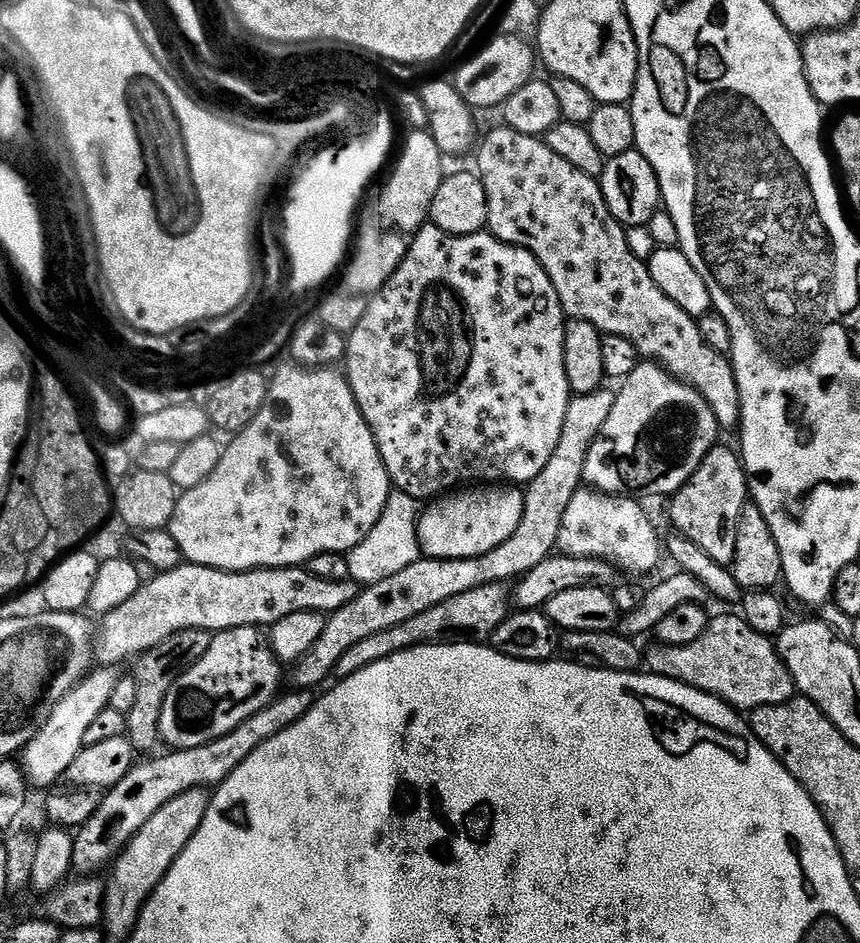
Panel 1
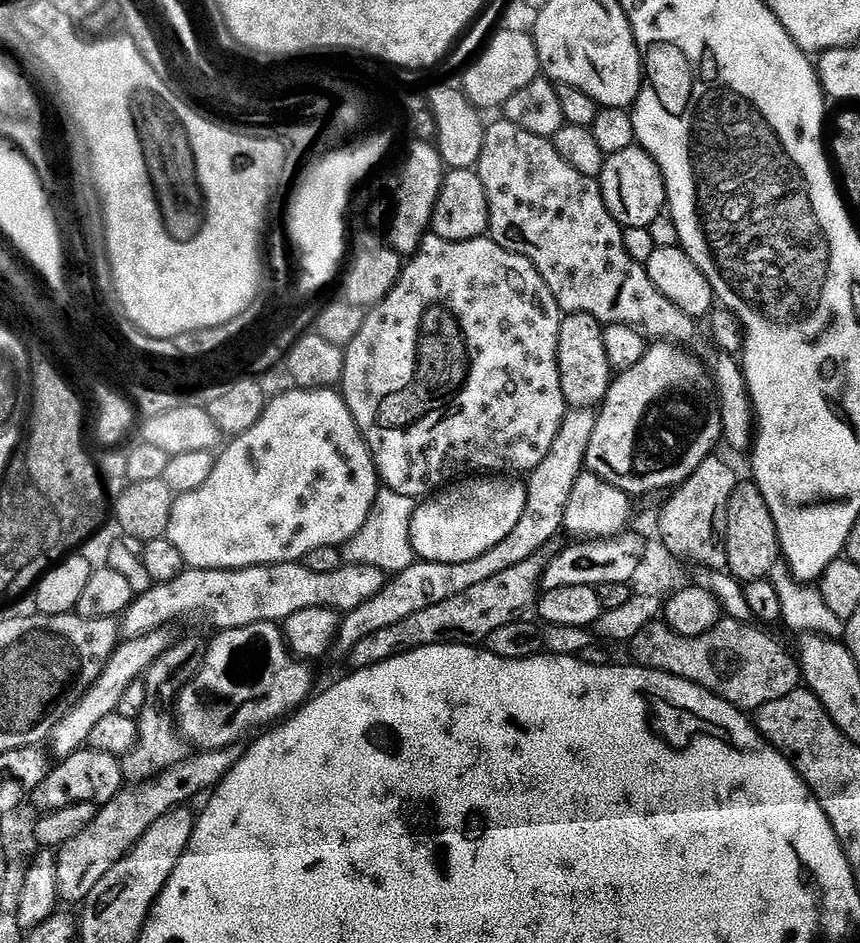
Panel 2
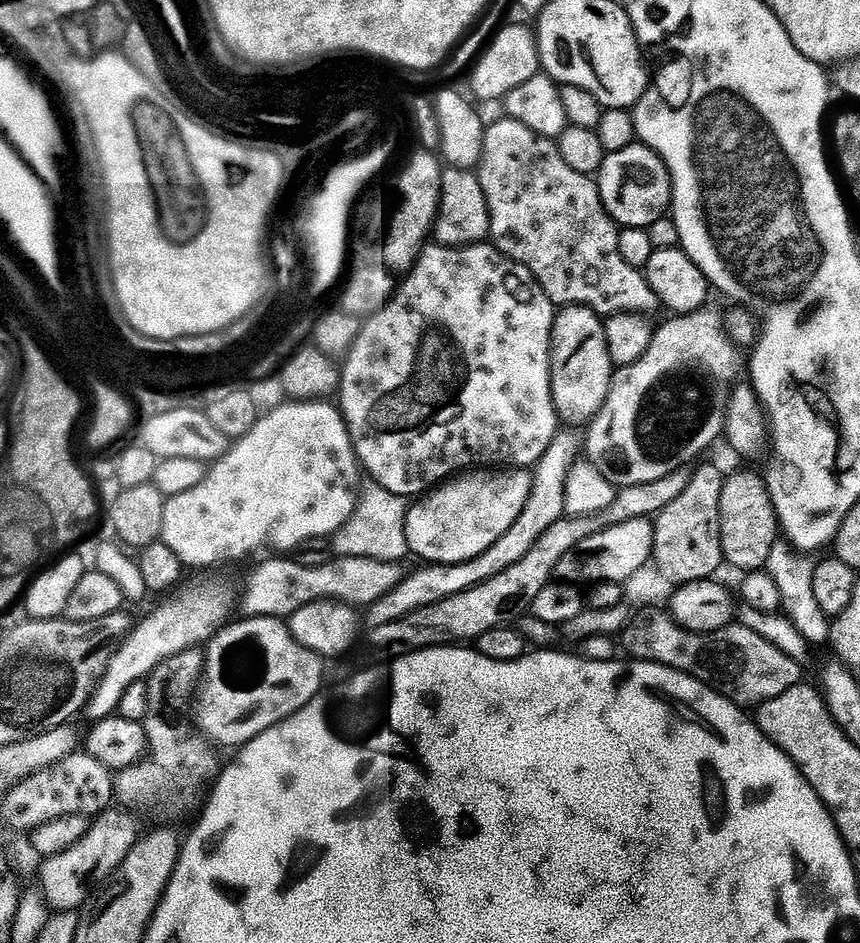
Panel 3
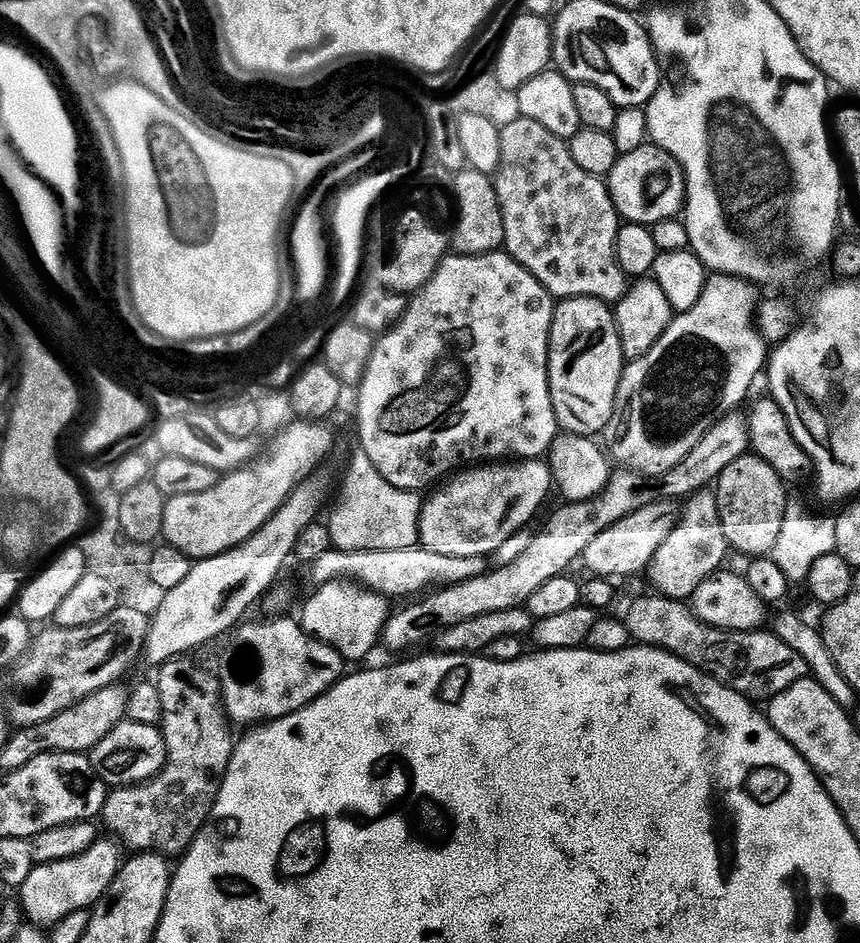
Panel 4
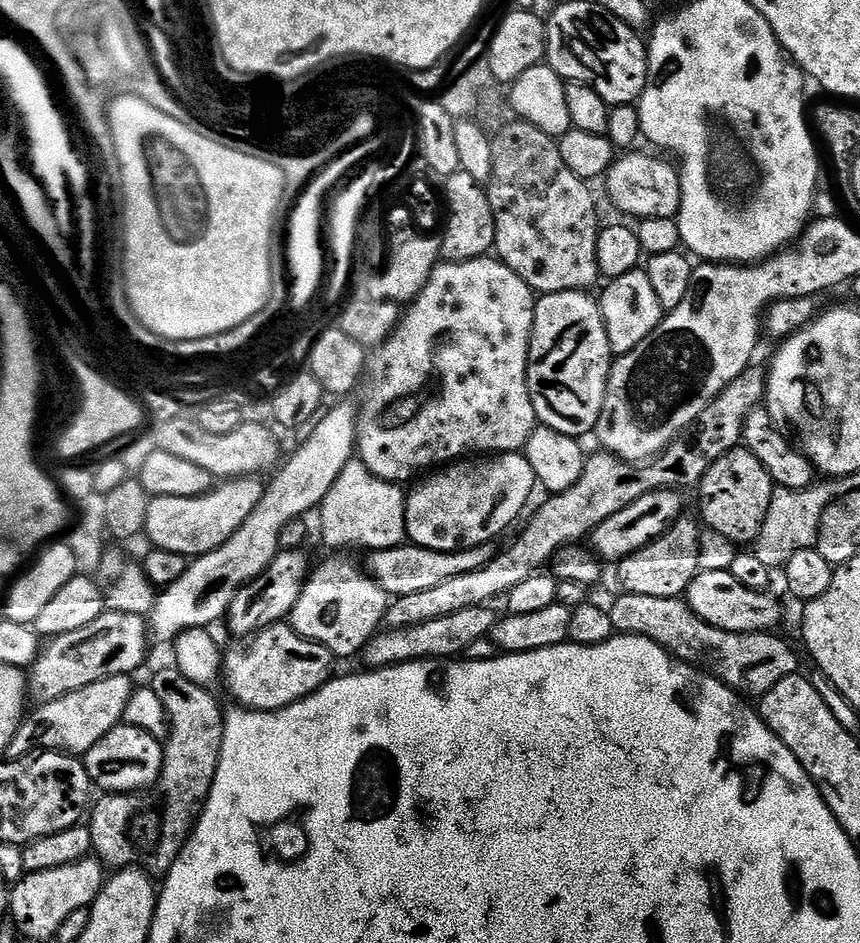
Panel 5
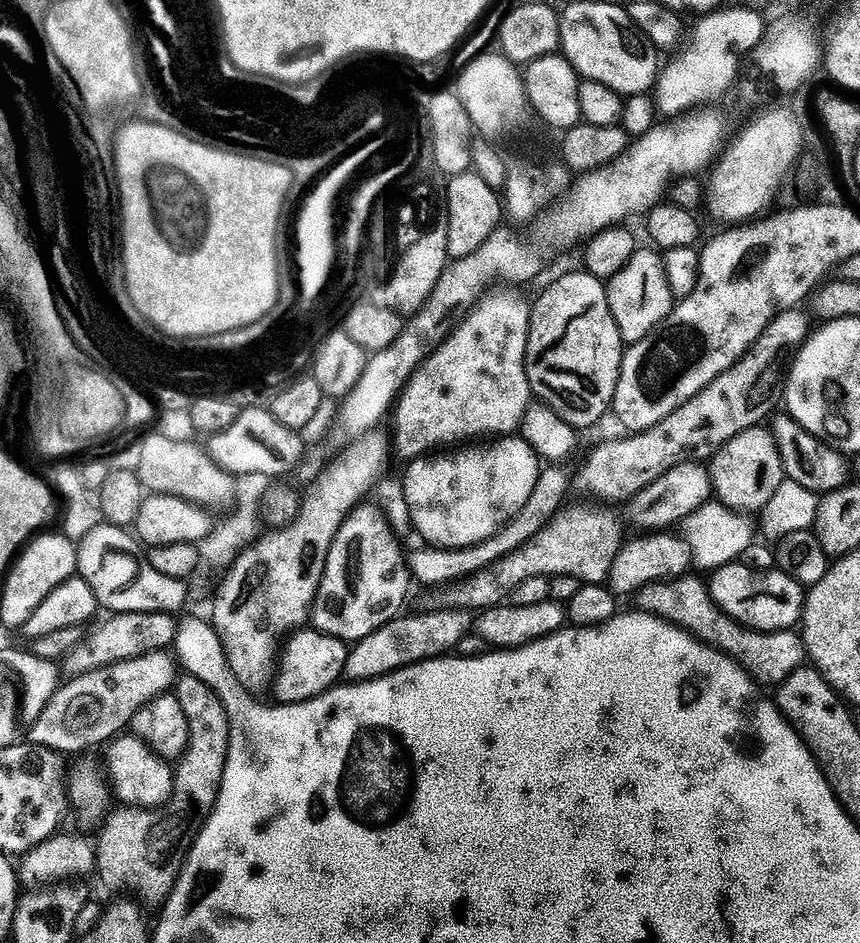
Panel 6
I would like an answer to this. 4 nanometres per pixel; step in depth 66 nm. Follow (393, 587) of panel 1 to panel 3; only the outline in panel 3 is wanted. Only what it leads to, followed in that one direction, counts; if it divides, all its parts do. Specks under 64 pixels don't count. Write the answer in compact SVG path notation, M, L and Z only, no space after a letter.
M557 431L554 442L550 442L546 454L542 454L539 464L535 465L530 498L522 514L518 514L518 522L514 522L514 526L510 526L510 530L506 530L506 534L502 534L502 538L498 538L498 542L490 546L490 550L461 564L428 564L420 566L424 568L418 569L417 572L409 571L400 584L371 606L370 613L375 626L386 626L386 622L398 622L398 618L406 618L406 614L422 610L422 606L434 606L434 602L442 602L442 598L450 598L450 594L462 594L462 590L470 590L494 578L494 574L502 574L502 570L514 566L514 562L522 562L522 558L530 554L530 546L534 546L534 542L538 542L538 538L542 538L542 534L546 534L546 530L550 530L554 522L565 519L566 478L582 450L581 441L579 444L572 432L575 431Z

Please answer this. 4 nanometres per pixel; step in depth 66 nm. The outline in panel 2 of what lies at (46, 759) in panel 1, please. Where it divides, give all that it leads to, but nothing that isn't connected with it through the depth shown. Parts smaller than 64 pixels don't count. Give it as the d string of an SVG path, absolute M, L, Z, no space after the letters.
M159 630L148 635L125 639L117 647L116 653L104 667L100 677L90 686L88 693L60 719L58 726L53 730L50 742L53 743L52 748L57 752L57 757L63 758L74 754L79 748L88 744L94 726L98 726L98 722L102 722L102 718L111 716L117 711L126 688L131 683L139 681L148 671L148 667L170 647L170 639L168 640L166 633L168 632Z

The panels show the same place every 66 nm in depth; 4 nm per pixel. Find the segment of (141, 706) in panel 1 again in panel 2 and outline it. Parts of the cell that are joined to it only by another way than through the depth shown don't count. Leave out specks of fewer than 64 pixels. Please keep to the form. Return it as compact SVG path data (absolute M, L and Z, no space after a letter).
M196 636L190 637L189 640L180 640L177 644L175 641L144 673L142 681L145 686L145 704L139 712L136 725L140 737L136 740L135 748L123 761L124 771L129 781L143 782L153 779L167 768L181 764L186 758L186 752L184 752L186 744L174 723L170 705L178 695L178 686L189 683L199 672L201 664L204 663L205 651L205 641L200 641Z

